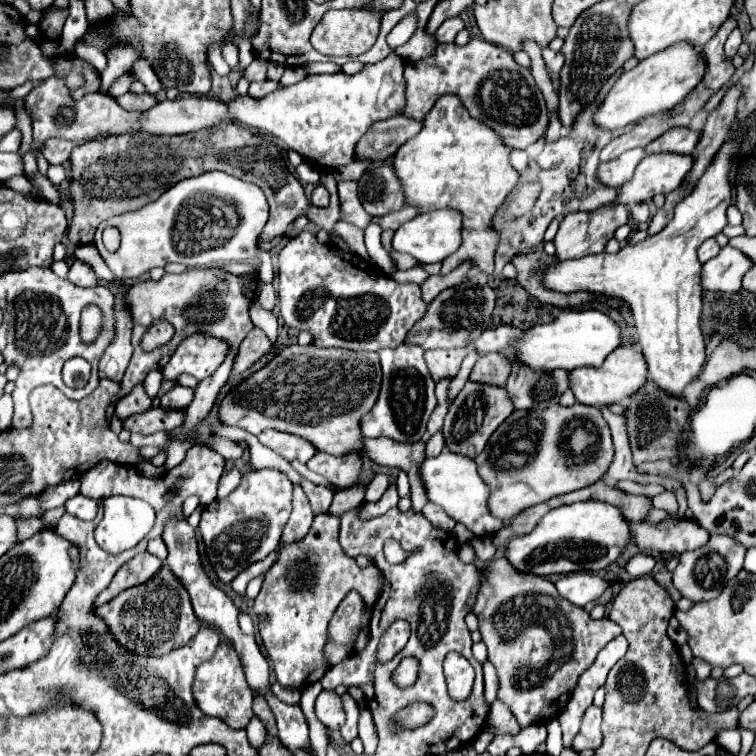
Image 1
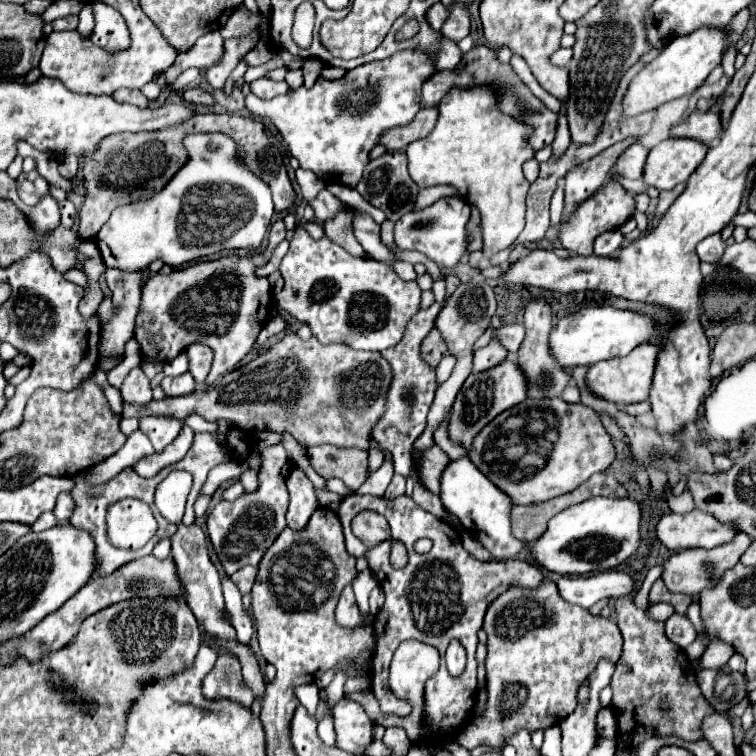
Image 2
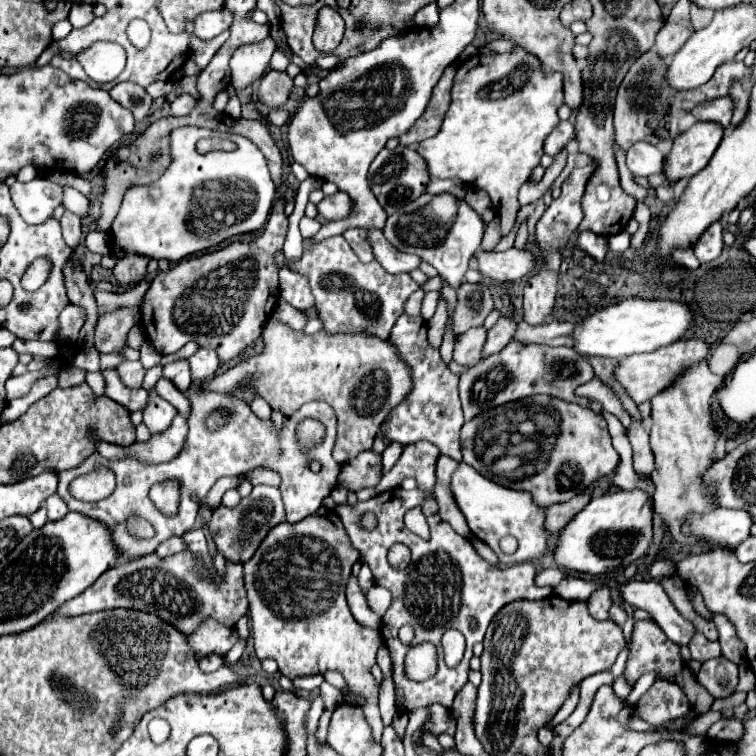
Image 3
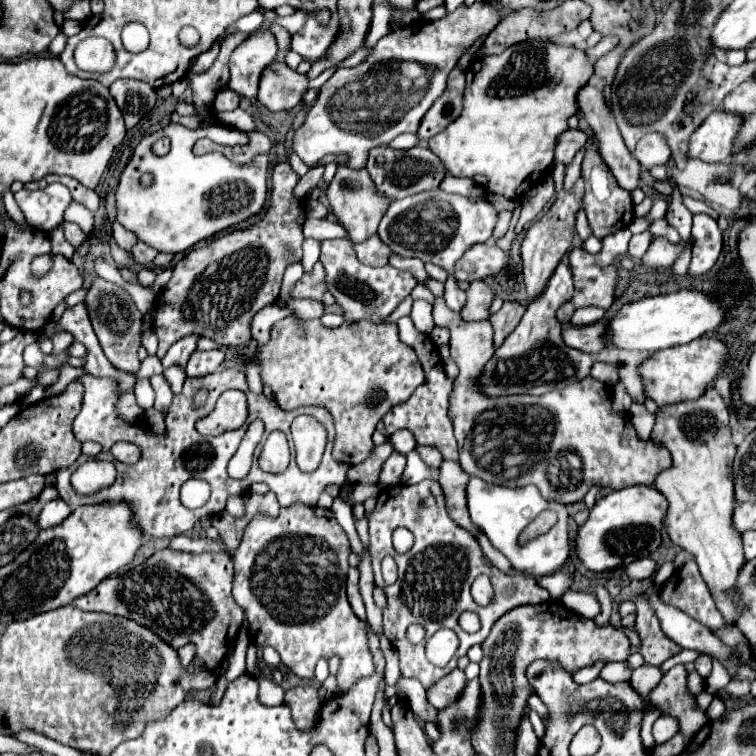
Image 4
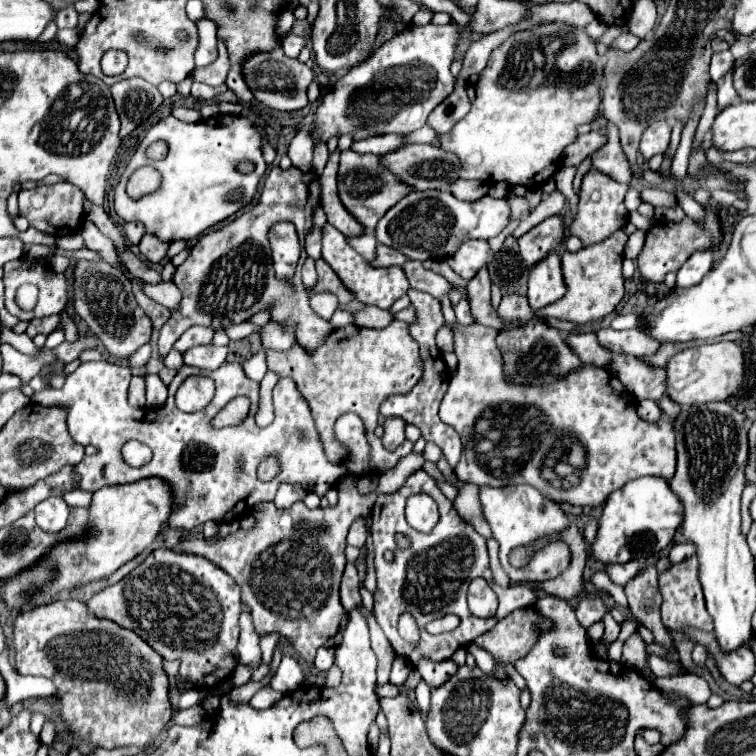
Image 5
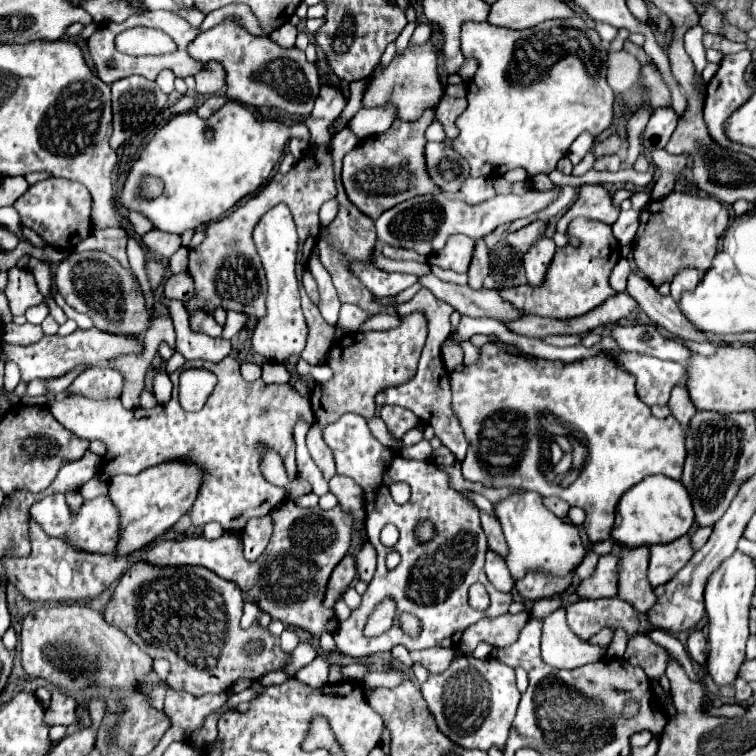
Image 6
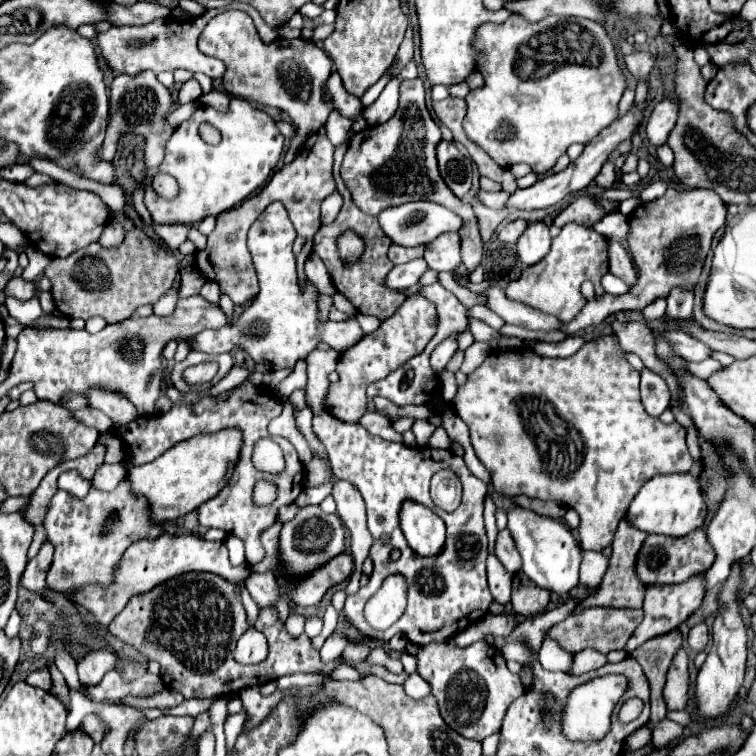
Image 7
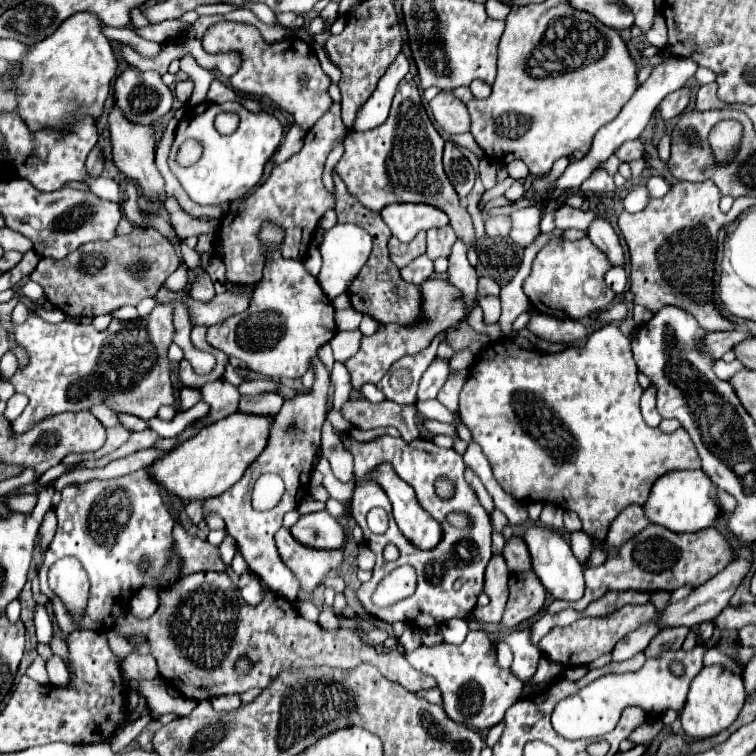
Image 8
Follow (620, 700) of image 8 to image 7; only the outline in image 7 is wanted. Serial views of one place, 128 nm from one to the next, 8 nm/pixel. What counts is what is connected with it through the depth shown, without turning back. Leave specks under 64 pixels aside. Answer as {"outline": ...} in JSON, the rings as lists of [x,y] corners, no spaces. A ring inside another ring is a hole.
{"outline":[[[608,674],[603,677],[595,677],[594,680],[578,686],[576,690],[572,690],[568,704],[564,708],[564,716],[562,716],[562,728],[564,734],[570,740],[598,740],[598,736],[602,736],[608,726],[610,726],[610,714],[614,712],[616,702],[622,698],[622,694],[628,689],[628,679],[621,674]]]}

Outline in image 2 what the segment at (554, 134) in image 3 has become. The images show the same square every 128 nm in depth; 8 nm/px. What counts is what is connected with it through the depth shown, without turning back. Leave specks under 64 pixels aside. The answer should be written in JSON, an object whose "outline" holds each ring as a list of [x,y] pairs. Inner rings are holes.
{"outline":[[[478,44],[474,46],[468,54],[462,56],[460,64],[454,68],[454,70],[448,70],[448,72],[434,72],[424,84],[422,84],[422,90],[420,90],[420,106],[422,108],[428,108],[428,106],[436,106],[444,94],[450,90],[450,88],[472,88],[474,84],[486,84],[486,86],[492,86],[494,88],[494,96],[496,96],[496,108],[506,114],[506,116],[512,116],[528,126],[532,126],[532,134],[528,138],[530,146],[534,150],[540,150],[542,146],[550,144],[554,140],[554,134],[556,134],[556,114],[550,112],[542,100],[538,100],[530,88],[516,76],[516,72],[512,70],[510,64],[502,64],[494,52],[494,48],[490,46],[484,46],[484,44]]]}

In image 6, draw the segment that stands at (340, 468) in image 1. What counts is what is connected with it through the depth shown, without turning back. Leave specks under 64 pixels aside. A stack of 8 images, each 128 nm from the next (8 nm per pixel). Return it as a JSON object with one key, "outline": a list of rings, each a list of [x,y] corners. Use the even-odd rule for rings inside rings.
{"outline":[[[384,406],[380,410],[380,418],[386,422],[390,434],[400,440],[410,428],[416,428],[420,424],[420,420],[416,420],[416,416],[412,416],[412,412],[408,412],[406,408],[400,406]]]}

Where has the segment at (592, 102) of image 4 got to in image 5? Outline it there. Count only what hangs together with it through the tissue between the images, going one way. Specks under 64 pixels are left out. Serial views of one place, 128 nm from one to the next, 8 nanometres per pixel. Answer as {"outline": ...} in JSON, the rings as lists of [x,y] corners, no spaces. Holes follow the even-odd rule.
{"outline":[[[608,122],[606,130],[608,130],[606,132],[606,144],[604,144],[604,148],[598,148],[592,154],[592,166],[598,168],[600,172],[608,174],[616,182],[628,184],[632,180],[632,168],[630,168],[630,164],[622,152],[620,140],[618,140],[618,128],[612,122]]]}

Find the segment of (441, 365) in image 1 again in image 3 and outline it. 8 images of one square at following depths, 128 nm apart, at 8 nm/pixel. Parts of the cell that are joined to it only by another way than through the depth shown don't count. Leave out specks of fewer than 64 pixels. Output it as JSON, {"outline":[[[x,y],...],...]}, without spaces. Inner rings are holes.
{"outline":[[[442,296],[438,302],[438,308],[436,308],[436,314],[432,316],[432,320],[428,320],[428,342],[434,348],[440,348],[440,344],[442,344],[446,320],[448,320],[448,302]]]}

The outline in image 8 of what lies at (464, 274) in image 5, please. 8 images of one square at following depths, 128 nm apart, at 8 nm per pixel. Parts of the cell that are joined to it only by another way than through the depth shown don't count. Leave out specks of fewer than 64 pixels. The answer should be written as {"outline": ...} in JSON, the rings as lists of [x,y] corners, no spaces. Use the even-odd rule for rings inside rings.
{"outline":[[[452,226],[428,230],[428,250],[426,250],[428,258],[430,260],[436,260],[438,256],[448,258],[454,242],[456,242],[456,234],[454,234]]]}

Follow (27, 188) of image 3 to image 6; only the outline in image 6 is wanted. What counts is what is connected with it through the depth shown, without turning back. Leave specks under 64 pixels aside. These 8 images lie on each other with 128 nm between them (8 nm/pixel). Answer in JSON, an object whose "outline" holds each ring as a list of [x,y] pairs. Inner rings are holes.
{"outline":[[[48,178],[44,182],[30,186],[14,204],[22,218],[22,224],[32,228],[50,246],[60,250],[72,250],[78,242],[90,236],[92,232],[90,206],[92,198],[88,188],[84,188],[80,182],[70,182],[64,178]]]}

